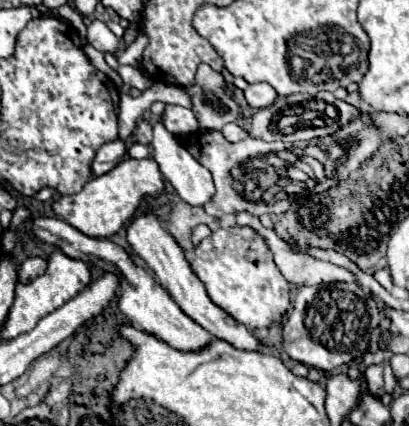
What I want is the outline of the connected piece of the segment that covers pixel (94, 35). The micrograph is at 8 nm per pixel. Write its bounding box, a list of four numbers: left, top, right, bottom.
[86,20,120,54]

